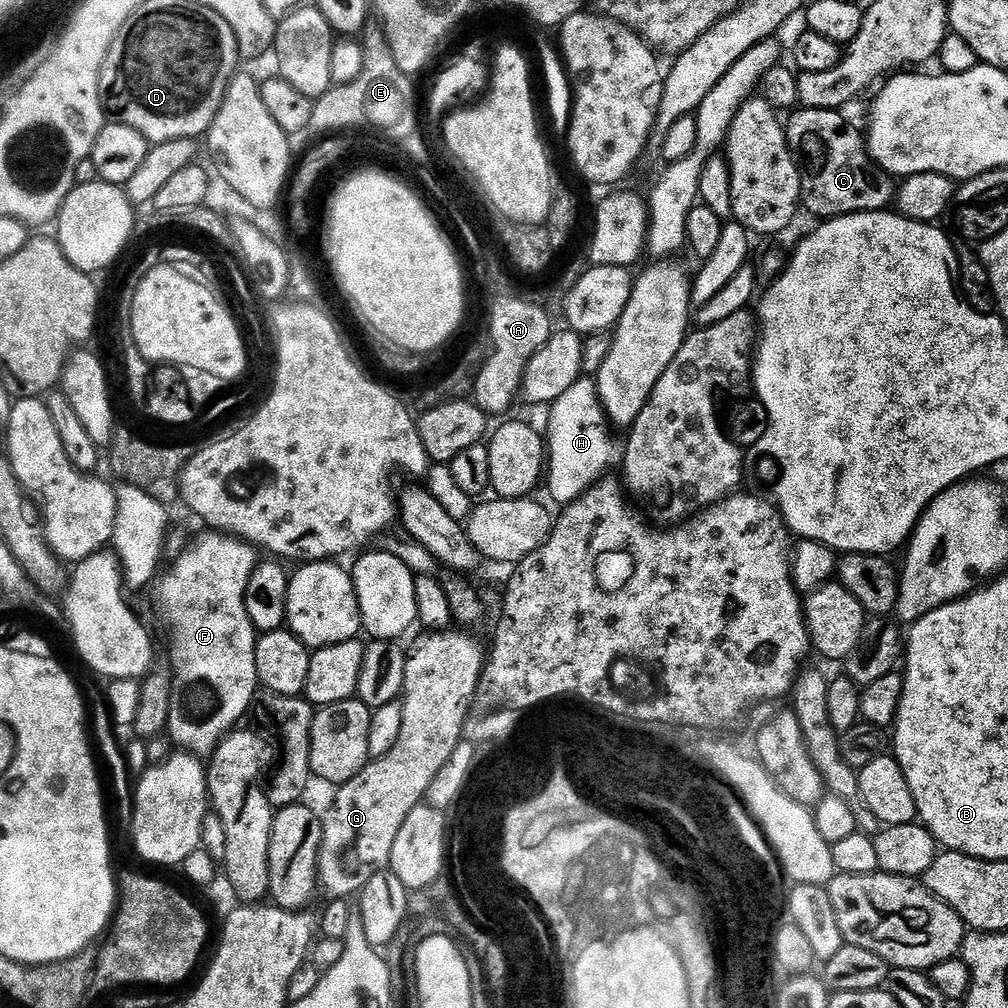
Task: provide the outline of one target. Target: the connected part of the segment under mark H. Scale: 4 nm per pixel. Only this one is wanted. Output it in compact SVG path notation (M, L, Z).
M582 378L562 394L547 409L548 432L546 431L546 488L552 500L559 506L573 504L580 496L585 496L596 487L602 478L609 475L612 467L617 467L621 459L621 449L612 442L607 433L604 408L600 405L600 395L596 381Z

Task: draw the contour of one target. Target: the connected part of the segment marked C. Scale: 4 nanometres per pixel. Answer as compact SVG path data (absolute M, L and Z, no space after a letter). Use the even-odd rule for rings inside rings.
M801 107L786 120L788 149L800 175L800 199L819 218L878 212L894 200L893 177L875 167L866 153L866 140L840 110Z

